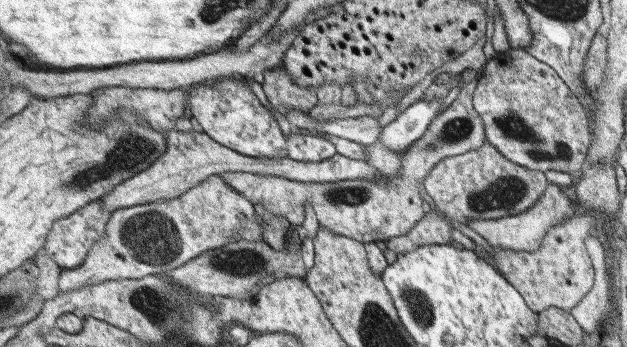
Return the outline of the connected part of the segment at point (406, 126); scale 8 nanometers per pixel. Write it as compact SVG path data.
M440 100L417 101L382 128L378 142L399 154L419 140L443 108Z

